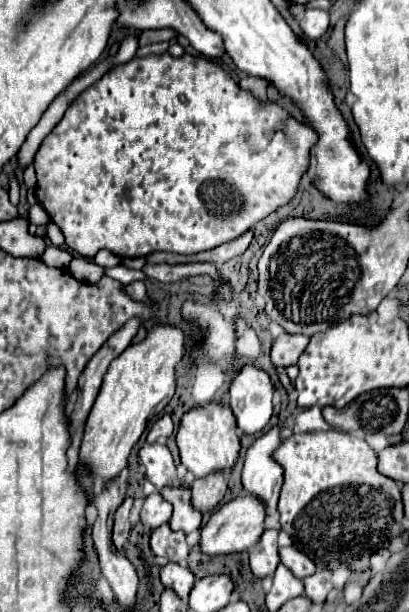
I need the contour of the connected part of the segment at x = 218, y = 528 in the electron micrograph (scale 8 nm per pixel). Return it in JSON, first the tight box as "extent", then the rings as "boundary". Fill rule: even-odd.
{"extent":[200,496,264,556],"boundary":[[[244,496],[244,498],[234,498],[220,506],[206,526],[200,532],[200,552],[206,556],[224,556],[224,554],[236,554],[236,552],[246,552],[250,550],[256,540],[260,540],[264,532],[264,504],[260,504],[254,496]]]}

